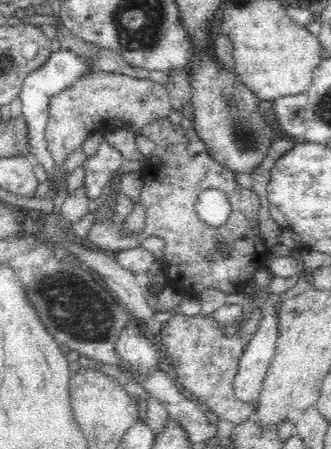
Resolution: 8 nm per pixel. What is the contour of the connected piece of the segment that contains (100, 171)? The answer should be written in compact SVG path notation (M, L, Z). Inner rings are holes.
M103 137L97 152L88 157L83 164L86 177L82 186L85 186L90 199L98 199L101 196L104 187L113 176L112 172L118 170L122 162L124 156Z

